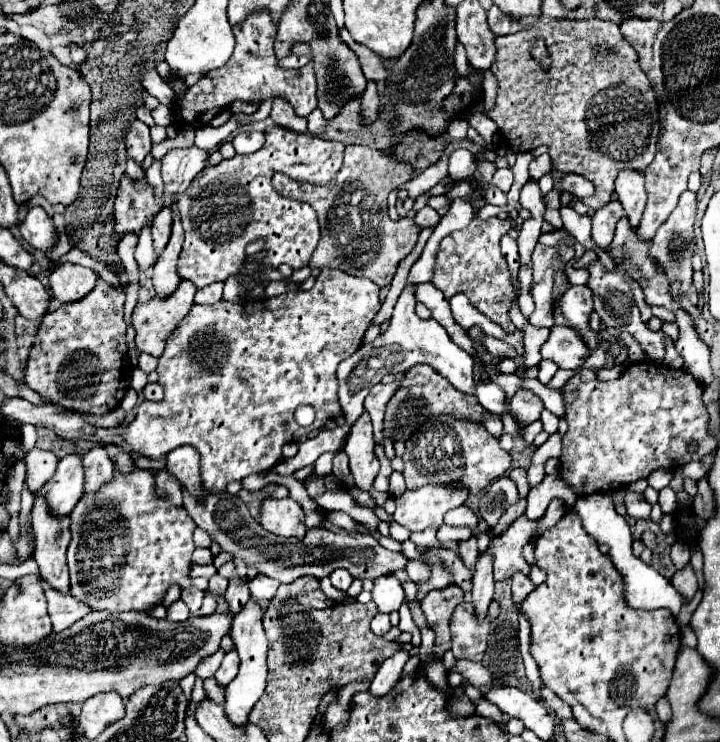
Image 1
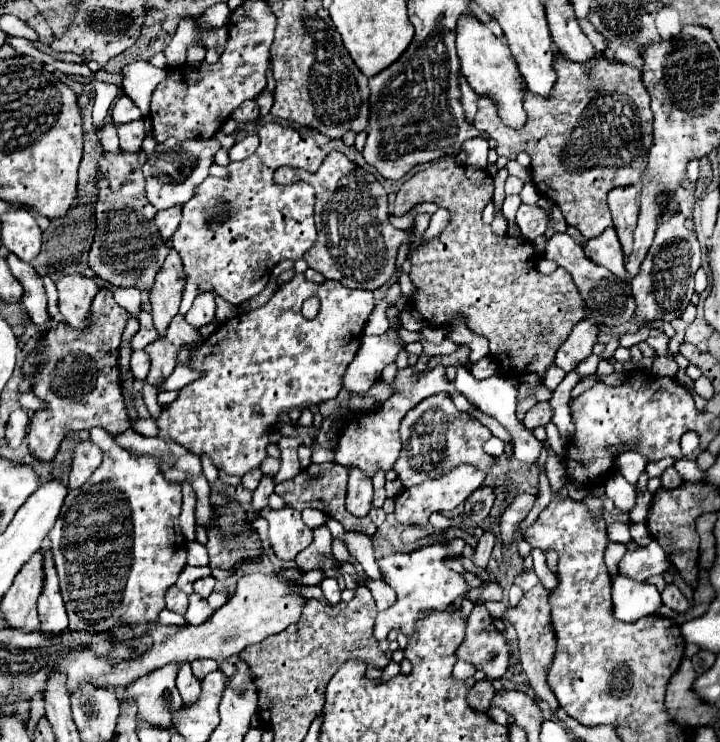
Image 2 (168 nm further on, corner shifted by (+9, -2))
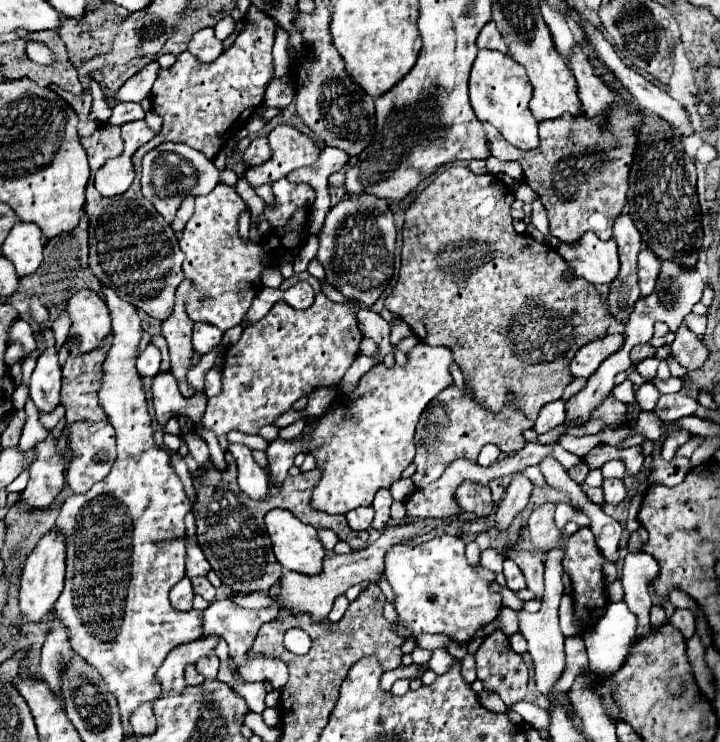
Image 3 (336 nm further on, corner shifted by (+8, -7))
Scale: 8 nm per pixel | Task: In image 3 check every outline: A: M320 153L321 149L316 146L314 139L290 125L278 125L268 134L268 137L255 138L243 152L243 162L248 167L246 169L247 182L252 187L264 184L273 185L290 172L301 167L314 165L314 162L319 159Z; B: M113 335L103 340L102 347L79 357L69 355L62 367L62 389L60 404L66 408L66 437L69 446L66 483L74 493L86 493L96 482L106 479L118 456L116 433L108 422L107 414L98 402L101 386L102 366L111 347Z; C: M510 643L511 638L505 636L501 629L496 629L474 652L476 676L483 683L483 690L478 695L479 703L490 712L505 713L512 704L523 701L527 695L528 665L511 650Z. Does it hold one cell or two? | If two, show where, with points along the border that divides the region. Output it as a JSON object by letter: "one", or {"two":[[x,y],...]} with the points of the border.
{"A":{"two":[[268,137],[267,142],[271,149],[271,156],[262,164],[248,167]]},"B":{"two":[[107,421],[77,421],[66,427]]},"C":{"two":[[483,689],[494,691],[508,707]]}}

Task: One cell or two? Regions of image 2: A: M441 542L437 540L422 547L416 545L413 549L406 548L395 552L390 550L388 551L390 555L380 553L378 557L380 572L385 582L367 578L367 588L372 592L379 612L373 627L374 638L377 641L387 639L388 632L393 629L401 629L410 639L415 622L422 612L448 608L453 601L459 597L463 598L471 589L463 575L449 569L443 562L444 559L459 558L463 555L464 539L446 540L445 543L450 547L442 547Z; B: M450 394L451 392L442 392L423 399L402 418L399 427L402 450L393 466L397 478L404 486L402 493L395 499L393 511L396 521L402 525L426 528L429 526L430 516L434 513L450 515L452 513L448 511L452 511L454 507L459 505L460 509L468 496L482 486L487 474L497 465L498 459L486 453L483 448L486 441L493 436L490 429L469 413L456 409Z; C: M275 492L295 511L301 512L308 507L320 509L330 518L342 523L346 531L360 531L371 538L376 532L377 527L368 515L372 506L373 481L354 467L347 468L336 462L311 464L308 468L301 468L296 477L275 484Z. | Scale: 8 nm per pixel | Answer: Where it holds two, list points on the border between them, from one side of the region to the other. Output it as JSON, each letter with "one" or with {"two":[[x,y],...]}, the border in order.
{"A":{"two":[[385,581],[393,590],[396,598],[392,605],[379,612]]},"B":{"two":[[486,474],[472,464],[463,463],[435,478],[426,478],[418,484],[404,488]]},"C":{"two":[[347,468],[344,496],[345,508],[351,514],[358,516],[367,515]]}}

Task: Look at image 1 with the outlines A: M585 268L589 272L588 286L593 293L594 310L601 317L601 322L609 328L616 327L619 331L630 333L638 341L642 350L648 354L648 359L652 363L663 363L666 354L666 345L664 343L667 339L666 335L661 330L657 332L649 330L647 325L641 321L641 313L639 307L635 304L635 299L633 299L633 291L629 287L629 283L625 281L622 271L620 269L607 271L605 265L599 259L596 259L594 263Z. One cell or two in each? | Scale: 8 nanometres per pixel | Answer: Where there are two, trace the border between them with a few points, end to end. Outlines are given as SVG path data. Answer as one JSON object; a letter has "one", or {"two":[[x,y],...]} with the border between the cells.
{"A":"one"}

